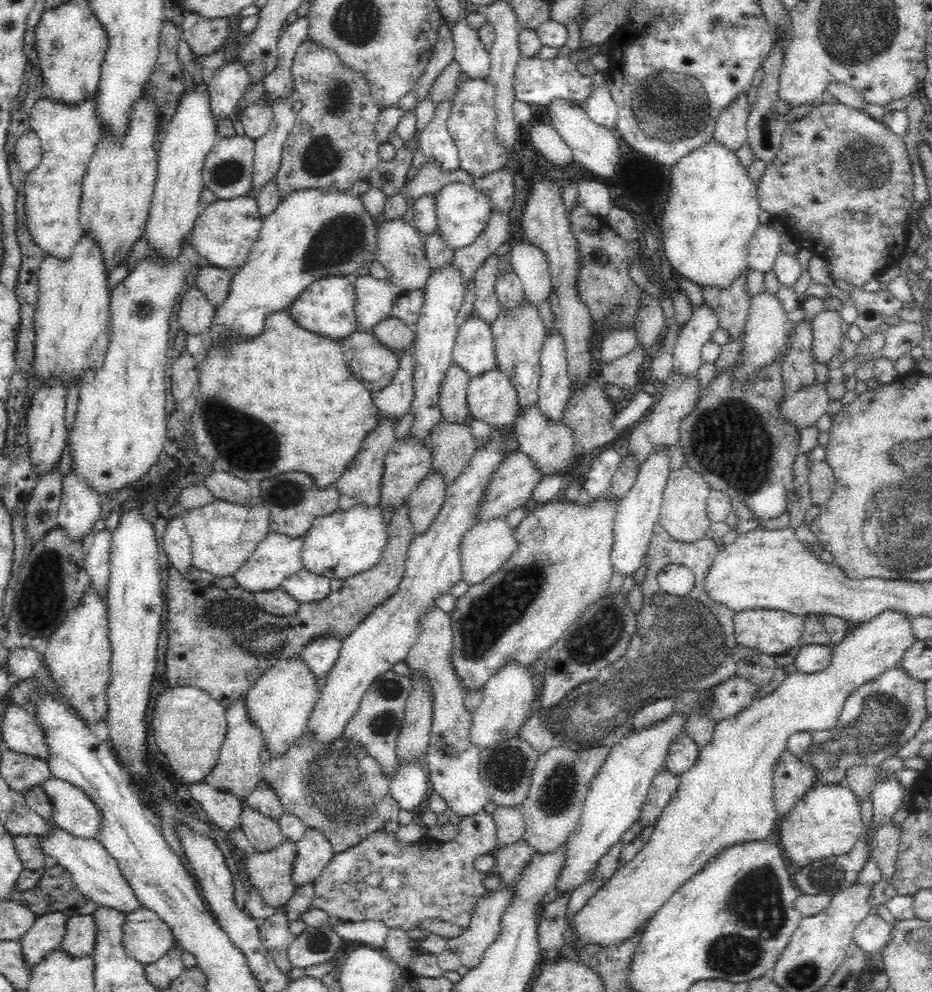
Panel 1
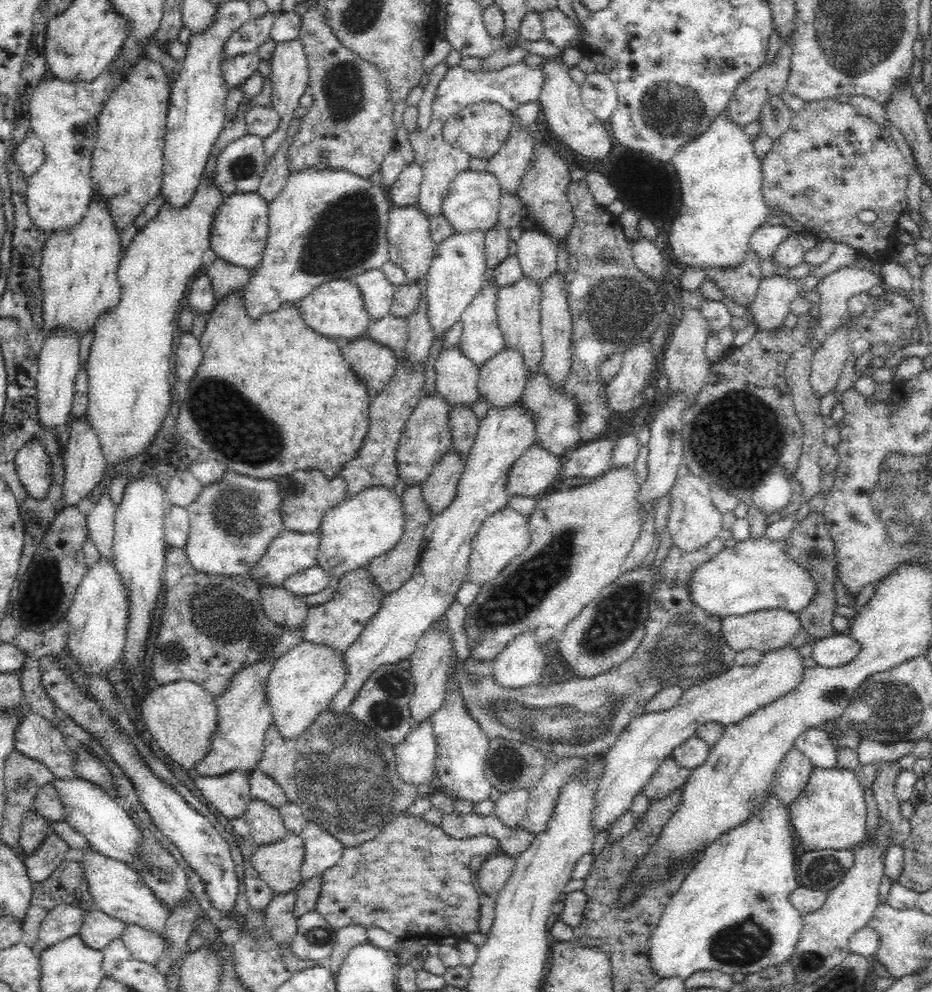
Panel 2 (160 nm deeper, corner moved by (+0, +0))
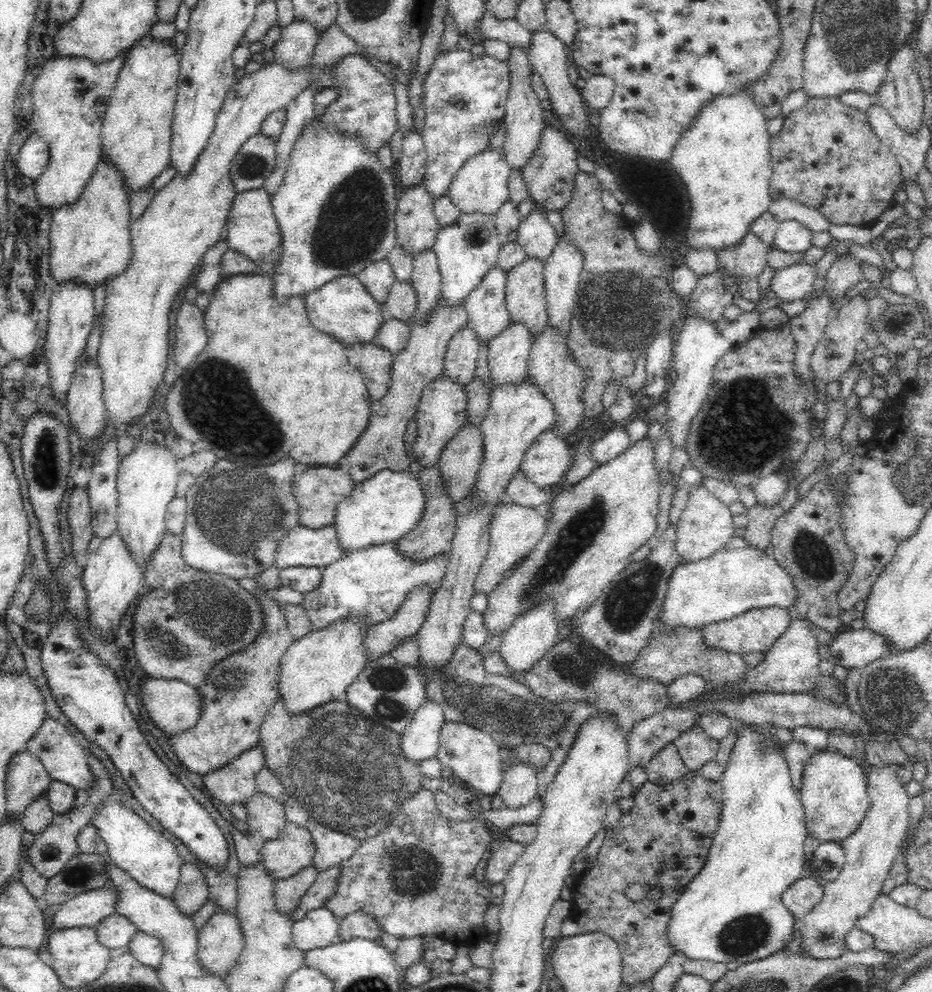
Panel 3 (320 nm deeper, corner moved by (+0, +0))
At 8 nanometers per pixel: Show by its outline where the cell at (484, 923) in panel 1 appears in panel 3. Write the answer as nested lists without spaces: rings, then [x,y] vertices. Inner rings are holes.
[[[501,838],[488,854],[485,878],[495,884],[503,883],[508,876],[508,871],[522,854],[524,847],[524,844],[515,840]]]

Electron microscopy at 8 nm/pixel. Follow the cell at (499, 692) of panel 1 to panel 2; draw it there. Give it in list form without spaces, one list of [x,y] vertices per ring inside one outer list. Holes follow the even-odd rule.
[[[535,628],[514,636],[492,661],[496,682],[506,688],[539,684],[547,665],[543,645],[537,641]]]

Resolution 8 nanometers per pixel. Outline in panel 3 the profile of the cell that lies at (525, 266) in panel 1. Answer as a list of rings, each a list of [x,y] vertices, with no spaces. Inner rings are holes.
[[[534,206],[517,226],[517,243],[527,256],[546,261],[556,244],[556,230],[548,221],[546,211]]]

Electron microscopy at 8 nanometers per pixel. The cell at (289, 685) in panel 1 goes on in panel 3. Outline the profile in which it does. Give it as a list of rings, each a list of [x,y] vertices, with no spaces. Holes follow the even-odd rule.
[[[346,616],[295,640],[280,659],[278,696],[284,699],[285,707],[300,714],[330,700],[347,700],[347,688],[370,662],[363,640],[371,626],[361,616]]]

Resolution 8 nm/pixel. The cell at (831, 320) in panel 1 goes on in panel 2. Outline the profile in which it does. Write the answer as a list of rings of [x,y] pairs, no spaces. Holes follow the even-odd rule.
[[[854,265],[842,267],[828,276],[824,276],[817,286],[817,291],[820,293],[820,315],[819,324],[822,334],[831,334],[832,331],[838,329],[838,322],[842,322],[842,318],[848,312],[848,300],[852,296],[860,293],[868,293],[874,286],[880,283],[881,278],[870,274],[866,270],[859,270]]]

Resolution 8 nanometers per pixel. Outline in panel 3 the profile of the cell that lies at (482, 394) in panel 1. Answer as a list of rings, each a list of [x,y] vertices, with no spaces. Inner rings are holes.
[[[511,321],[503,332],[489,341],[487,358],[495,385],[524,380],[534,339],[526,325]]]

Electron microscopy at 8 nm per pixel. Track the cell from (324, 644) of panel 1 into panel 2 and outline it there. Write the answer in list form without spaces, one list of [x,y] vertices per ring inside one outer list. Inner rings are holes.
[[[364,564],[356,570],[348,570],[340,578],[330,578],[329,586],[332,588],[332,597],[322,604],[309,606],[302,626],[302,636],[303,640],[327,644],[344,652],[356,642],[358,635],[364,630],[368,621],[377,614],[388,594],[383,594],[379,584],[375,583],[369,572],[369,564]]]

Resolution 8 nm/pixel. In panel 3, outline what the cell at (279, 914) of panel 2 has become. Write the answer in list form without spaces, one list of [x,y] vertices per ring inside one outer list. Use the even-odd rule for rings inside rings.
[[[313,864],[301,868],[296,875],[286,879],[278,879],[276,881],[276,898],[275,903],[280,912],[284,914],[292,914],[302,896],[306,894],[308,888],[311,888],[316,882],[316,878],[320,876],[320,870],[316,870]]]

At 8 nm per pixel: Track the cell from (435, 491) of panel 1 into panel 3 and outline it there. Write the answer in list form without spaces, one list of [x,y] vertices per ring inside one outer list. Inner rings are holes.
[[[466,422],[444,446],[438,462],[447,493],[452,500],[460,502],[470,494],[483,460],[481,424]]]

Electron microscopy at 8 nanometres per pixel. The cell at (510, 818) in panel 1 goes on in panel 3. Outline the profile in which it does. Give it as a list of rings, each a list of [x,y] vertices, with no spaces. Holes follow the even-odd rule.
[[[526,761],[514,762],[503,772],[502,786],[497,795],[510,809],[523,808],[538,795],[540,771]]]

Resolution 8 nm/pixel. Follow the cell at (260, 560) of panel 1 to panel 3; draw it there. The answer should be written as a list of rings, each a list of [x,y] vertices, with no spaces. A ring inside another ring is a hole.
[[[299,524],[288,531],[275,552],[275,566],[325,567],[342,558],[346,552],[334,525],[310,528]]]

